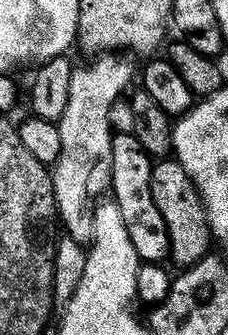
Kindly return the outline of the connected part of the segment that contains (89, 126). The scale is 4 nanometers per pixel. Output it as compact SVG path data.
M107 50L99 54L92 64L87 64L84 68L76 67L72 71L69 82L69 102L65 102L65 114L61 114L61 118L57 121L61 134L61 154L51 172L51 185L55 191L58 219L61 221L62 227L63 224L67 227L66 235L72 240L90 241L96 201L108 191L111 182L111 137L113 131L109 124L109 106L128 91L127 83L130 82L131 75L134 72L136 75L137 72L137 68L134 68L123 56L126 55Z

